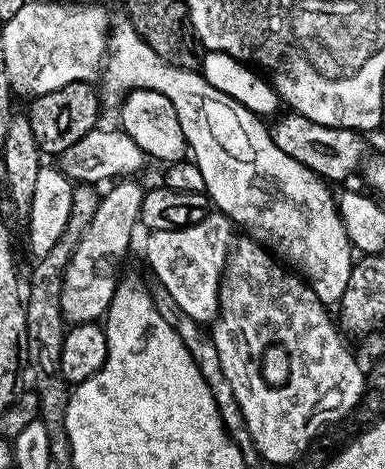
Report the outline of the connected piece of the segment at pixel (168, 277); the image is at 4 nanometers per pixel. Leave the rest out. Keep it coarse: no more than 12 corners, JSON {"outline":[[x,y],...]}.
{"outline":[[231,228],[149,232],[157,282],[197,323],[220,312]]}

